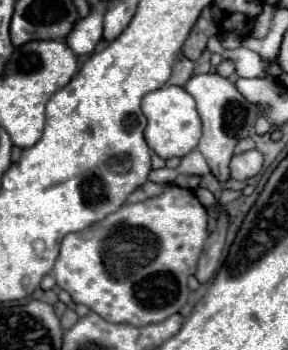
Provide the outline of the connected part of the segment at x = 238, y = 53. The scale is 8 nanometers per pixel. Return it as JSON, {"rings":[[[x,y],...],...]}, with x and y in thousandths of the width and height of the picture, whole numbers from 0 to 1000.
{"rings":[[[826,134],[813,146],[771,146],[778,163],[806,163],[819,174],[826,220],[924,220],[924,203],[944,180],[903,169],[882,146]]]}

